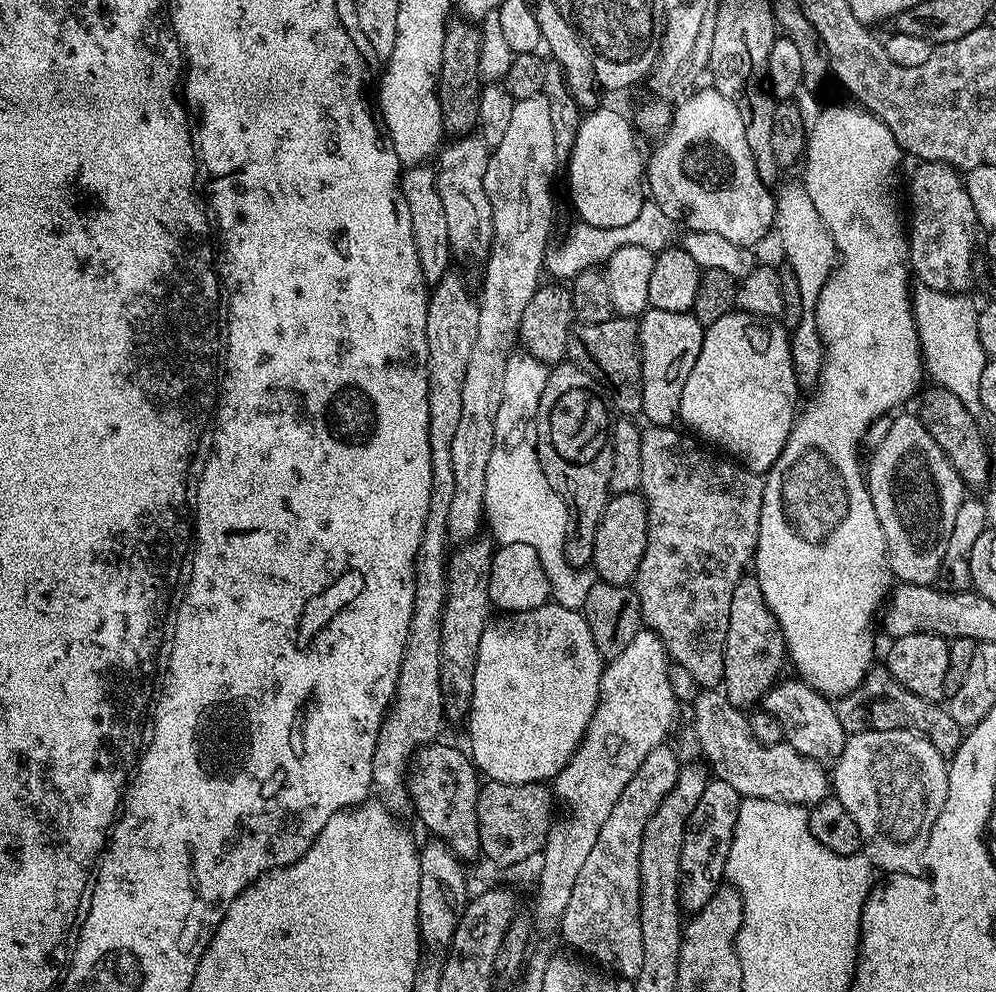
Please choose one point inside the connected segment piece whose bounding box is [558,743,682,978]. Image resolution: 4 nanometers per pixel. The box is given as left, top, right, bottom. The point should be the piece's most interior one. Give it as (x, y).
(602, 919)

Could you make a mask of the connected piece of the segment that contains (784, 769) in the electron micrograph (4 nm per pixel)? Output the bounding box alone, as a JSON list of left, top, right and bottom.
[690,689,830,806]

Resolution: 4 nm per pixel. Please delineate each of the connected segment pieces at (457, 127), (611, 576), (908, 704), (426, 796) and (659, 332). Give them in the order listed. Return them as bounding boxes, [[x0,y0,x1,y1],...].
[[438,18,482,134],[591,491,648,585],[835,666,962,758],[406,743,482,862],[638,307,705,425]]

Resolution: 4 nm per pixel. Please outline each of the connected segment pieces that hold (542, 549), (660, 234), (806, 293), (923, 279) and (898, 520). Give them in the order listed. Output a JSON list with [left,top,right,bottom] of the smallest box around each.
[[484,350,594,610],[546,202,674,278],[776,189,837,388],[908,160,978,294],[866,415,966,585]]

